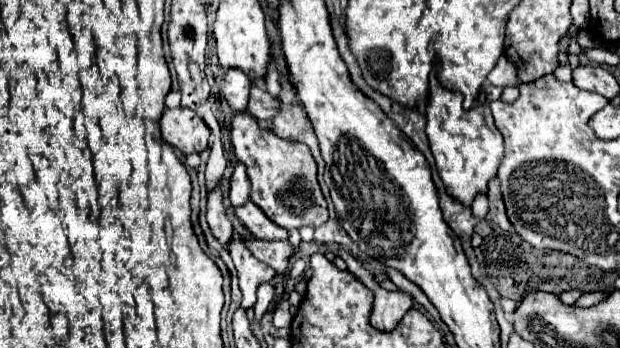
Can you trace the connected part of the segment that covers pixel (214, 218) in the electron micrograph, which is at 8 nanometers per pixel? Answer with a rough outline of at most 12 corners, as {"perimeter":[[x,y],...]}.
{"perimeter":[[219,187],[207,199],[207,223],[223,247],[231,241],[231,223]]}

